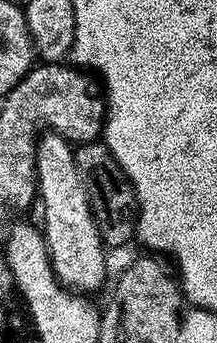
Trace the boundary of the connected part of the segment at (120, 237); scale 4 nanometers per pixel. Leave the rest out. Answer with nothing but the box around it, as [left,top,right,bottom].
[74,141,138,248]

